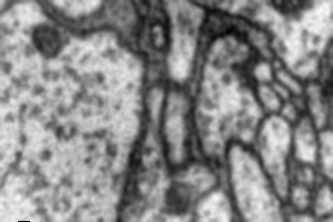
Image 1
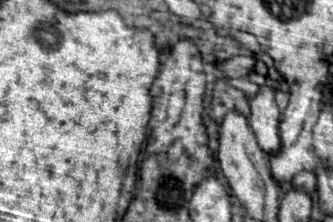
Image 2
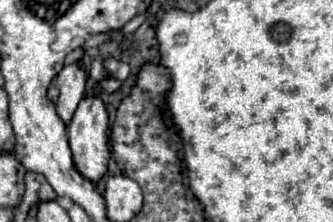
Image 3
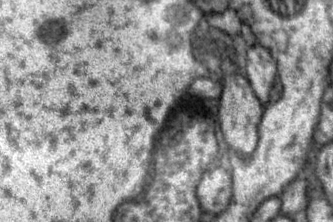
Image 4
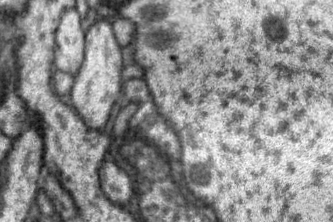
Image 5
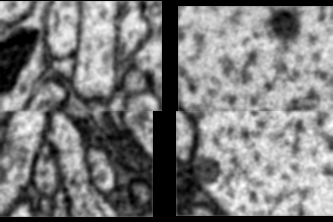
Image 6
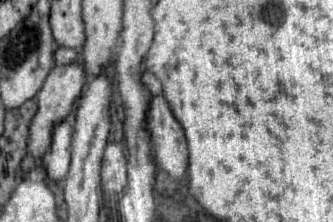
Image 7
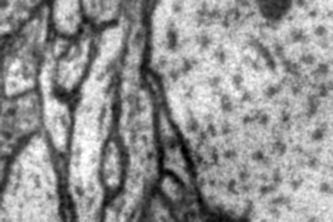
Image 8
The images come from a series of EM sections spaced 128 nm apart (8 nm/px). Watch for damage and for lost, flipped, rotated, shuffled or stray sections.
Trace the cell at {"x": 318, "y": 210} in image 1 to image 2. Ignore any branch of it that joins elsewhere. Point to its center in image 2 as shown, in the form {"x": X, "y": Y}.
{"x": 331, "y": 187}

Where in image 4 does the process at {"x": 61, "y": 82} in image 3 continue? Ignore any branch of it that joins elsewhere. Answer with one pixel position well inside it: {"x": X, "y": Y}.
{"x": 262, "y": 67}

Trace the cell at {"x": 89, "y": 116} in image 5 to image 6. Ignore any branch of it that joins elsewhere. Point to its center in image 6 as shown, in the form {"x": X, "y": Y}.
{"x": 95, "y": 78}

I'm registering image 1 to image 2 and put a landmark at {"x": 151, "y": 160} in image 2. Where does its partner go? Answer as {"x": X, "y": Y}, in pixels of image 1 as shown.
{"x": 153, "y": 165}

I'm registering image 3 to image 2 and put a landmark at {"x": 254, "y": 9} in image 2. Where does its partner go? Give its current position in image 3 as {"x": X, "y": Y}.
{"x": 84, "y": 11}

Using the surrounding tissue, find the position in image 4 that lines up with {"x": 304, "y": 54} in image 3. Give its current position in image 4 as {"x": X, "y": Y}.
{"x": 24, "y": 56}

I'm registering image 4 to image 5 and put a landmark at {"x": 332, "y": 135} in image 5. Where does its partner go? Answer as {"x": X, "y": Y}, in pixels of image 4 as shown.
{"x": 1, "y": 133}

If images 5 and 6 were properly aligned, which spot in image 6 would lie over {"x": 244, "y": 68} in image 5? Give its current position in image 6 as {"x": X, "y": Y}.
{"x": 253, "y": 74}

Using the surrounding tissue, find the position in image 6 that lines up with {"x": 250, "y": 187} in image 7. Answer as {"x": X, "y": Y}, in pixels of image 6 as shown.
{"x": 259, "y": 180}

